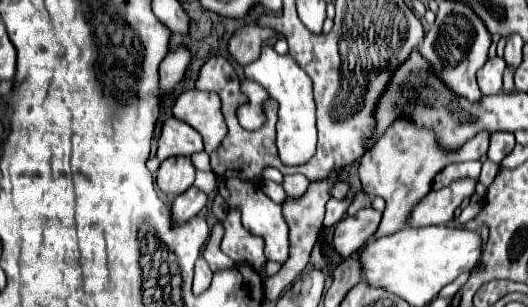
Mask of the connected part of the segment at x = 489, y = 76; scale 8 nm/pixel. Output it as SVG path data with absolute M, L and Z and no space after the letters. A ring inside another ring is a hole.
M496 56L490 58L482 70L478 72L478 86L484 94L500 94L502 92L502 74L504 74L506 62L504 58Z

